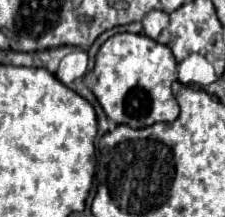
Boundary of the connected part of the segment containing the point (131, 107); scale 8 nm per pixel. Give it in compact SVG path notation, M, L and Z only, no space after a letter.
M117 33L101 45L93 73L97 83L91 91L117 125L143 129L155 123L173 123L179 117L179 105L171 93L171 85L177 81L177 61L167 45L147 35Z

